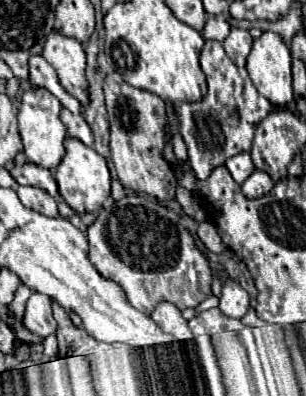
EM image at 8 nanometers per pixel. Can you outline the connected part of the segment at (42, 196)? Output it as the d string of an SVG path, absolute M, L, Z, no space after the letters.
M19 186L17 196L25 208L31 208L45 216L59 216L55 198L51 198L51 194L47 194L45 190L39 190L35 186Z

